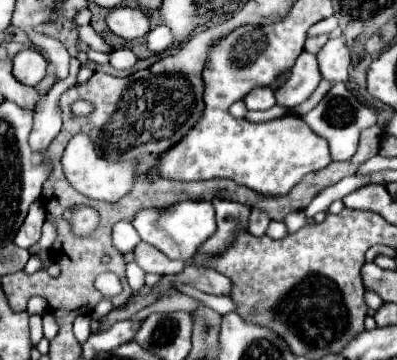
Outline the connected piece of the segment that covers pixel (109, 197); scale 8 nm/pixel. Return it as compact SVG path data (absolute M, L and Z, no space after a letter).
M79 133L75 135L63 157L61 157L61 165L63 165L63 173L67 177L67 181L85 197L91 199L103 199L103 201L119 201L131 187L133 181L137 177L135 171L135 163L133 161L125 161L125 163L115 163L115 161L107 161L93 145L93 141L89 139L89 135Z

